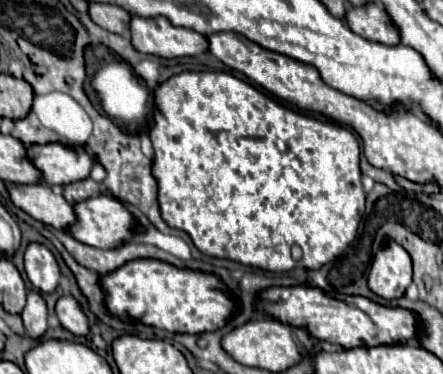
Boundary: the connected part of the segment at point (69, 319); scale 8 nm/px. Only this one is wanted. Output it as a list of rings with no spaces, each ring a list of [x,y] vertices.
[[[71,295],[61,297],[61,299],[57,301],[55,313],[57,313],[61,325],[63,325],[69,333],[73,333],[73,335],[77,335],[77,337],[89,335],[89,321],[87,321],[85,313],[81,311],[79,303],[77,303]]]

